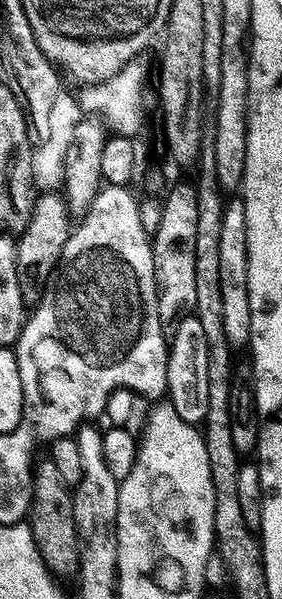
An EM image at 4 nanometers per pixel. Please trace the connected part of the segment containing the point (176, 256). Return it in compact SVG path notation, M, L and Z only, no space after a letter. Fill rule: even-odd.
M173 183L163 197L160 221L156 232L151 233L154 254L154 282L158 298L158 322L165 340L171 342L182 318L193 315L196 310L196 276L194 274L194 234L198 234L198 198L191 183Z

